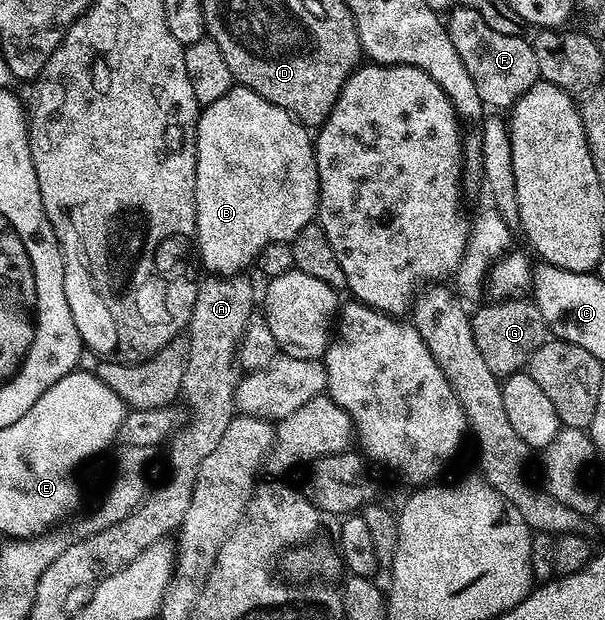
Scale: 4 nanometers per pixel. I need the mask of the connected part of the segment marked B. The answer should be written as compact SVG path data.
M232 86L217 102L206 105L200 111L199 125L195 128L195 238L194 247L197 249L197 260L208 268L212 277L238 276L246 273L247 267L254 265L259 259L261 250L270 244L290 244L309 226L317 216L319 206L319 175L315 161L315 146L313 136L304 125L300 124L290 112L281 106L261 98L253 90L242 86Z

